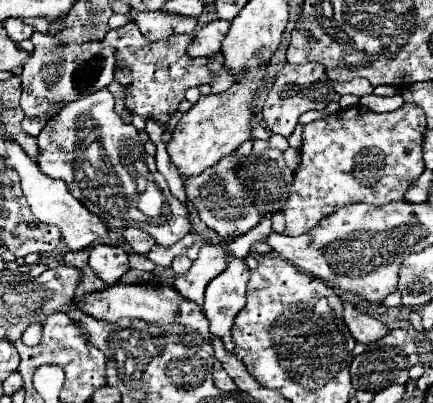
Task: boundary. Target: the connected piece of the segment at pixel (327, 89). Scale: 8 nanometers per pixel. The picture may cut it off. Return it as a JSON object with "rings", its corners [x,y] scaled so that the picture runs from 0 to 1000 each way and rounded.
{"rings":[[[661,156],[647,181],[637,186],[624,226],[619,226],[619,241],[610,251],[610,266],[605,266],[605,285],[610,285],[610,305],[614,305],[614,320],[624,330],[642,330],[642,335],[656,335],[656,340],[670,340],[679,315],[688,310],[688,290],[707,275],[721,275],[721,270],[748,270],[771,241],[771,206],[753,191],[744,161],[734,156],[707,156],[707,161],[670,161]]]}

